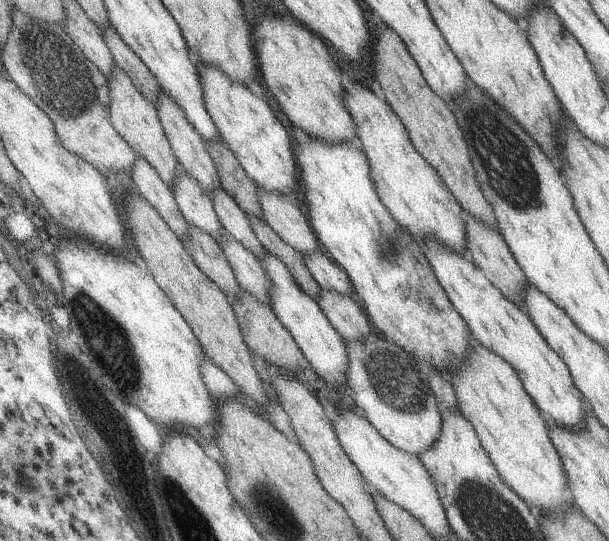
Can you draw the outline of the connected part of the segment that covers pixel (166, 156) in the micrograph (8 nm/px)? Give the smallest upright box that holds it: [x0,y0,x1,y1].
[108,67,179,188]

